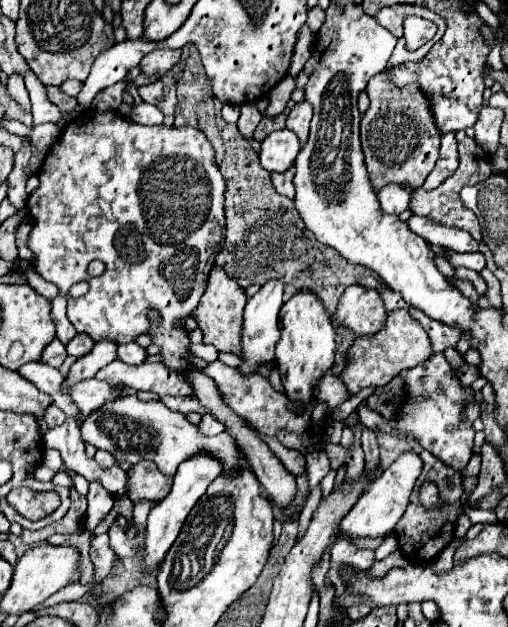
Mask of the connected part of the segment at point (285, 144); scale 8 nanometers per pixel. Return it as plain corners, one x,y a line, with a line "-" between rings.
288,128
276,130
264,138
260,148
260,164
268,172
286,172
300,152
300,142

